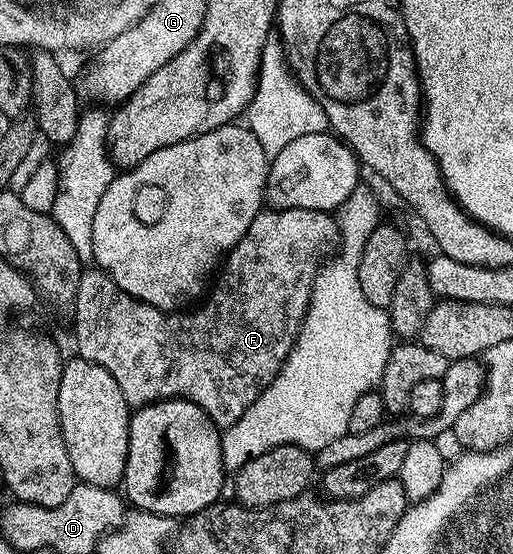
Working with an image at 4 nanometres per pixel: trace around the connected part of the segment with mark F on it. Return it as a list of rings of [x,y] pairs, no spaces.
[[[301,208],[262,210],[254,218],[254,222],[250,222],[250,230],[246,230],[244,237],[232,247],[231,252],[223,261],[206,299],[196,306],[201,306],[201,308],[193,307],[191,310],[177,310],[170,313],[163,312],[160,308],[150,306],[141,300],[136,300],[130,294],[123,292],[105,272],[95,266],[89,267],[89,272],[87,269],[80,273],[78,294],[76,295],[74,323],[76,323],[76,348],[80,351],[77,352],[79,359],[89,360],[102,366],[102,370],[106,370],[106,374],[110,374],[110,378],[114,378],[114,382],[118,382],[118,390],[122,390],[122,398],[126,398],[126,402],[133,409],[143,408],[145,404],[156,404],[159,400],[189,400],[197,404],[216,423],[217,428],[221,430],[228,428],[234,422],[238,422],[238,418],[242,418],[242,414],[246,414],[246,410],[250,410],[250,406],[258,398],[258,394],[262,394],[262,390],[266,390],[266,386],[270,386],[270,382],[282,370],[282,366],[294,346],[296,336],[300,332],[304,315],[308,312],[308,303],[312,297],[316,273],[322,264],[320,247],[324,243],[335,245],[337,240],[338,224],[329,213],[302,210]]]

